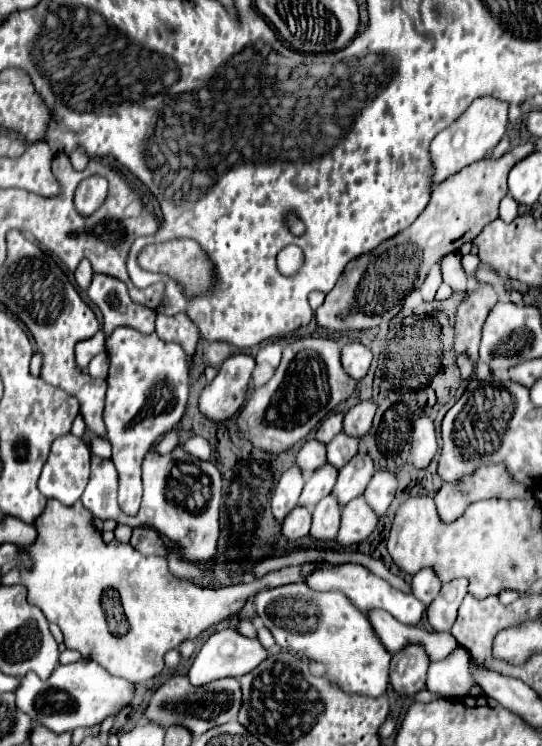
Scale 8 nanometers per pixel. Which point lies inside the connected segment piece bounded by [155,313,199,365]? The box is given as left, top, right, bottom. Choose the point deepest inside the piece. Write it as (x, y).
(180, 329)

